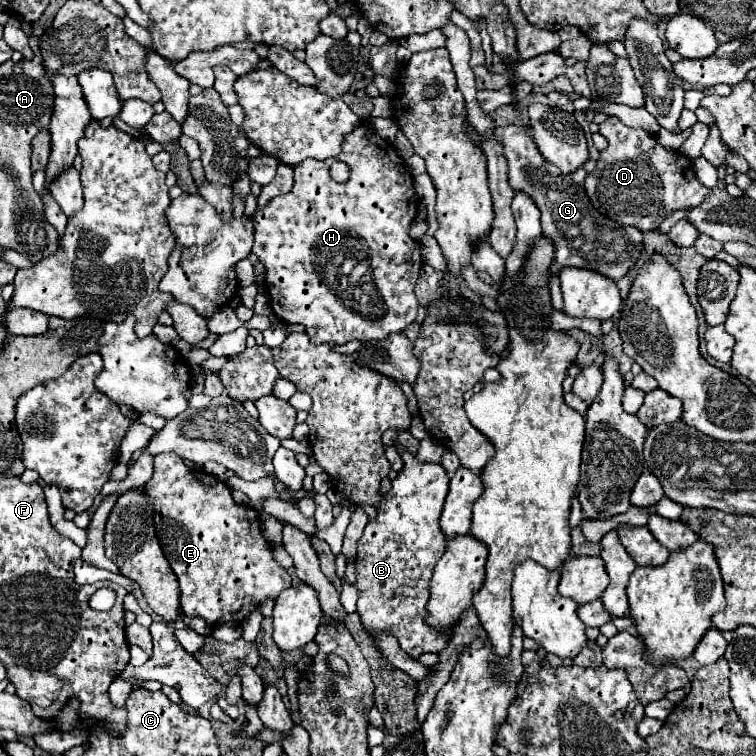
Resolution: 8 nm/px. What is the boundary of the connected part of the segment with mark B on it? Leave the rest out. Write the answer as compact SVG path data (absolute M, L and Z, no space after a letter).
M397 443L403 469L391 481L391 491L377 507L377 517L367 523L357 551L357 611L363 625L373 633L393 633L409 657L439 653L447 647L449 635L441 635L425 623L429 582L437 559L445 553L445 535L439 529L443 501L449 489L447 471L439 463L421 463Z

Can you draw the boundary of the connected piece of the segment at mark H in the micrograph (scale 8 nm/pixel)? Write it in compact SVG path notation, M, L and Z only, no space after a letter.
M359 121L357 129L345 135L343 145L353 145L335 157L335 161L347 163L351 171L347 183L341 185L331 179L329 167L333 161L305 159L299 165L293 165L293 189L281 197L273 197L265 209L253 213L253 253L259 255L259 261L265 265L271 309L285 323L305 325L313 345L341 345L341 341L353 339L383 339L413 323L419 309L413 287L423 259L421 245L409 237L409 225L419 209L413 177L405 169L395 147L377 137L365 121Z

